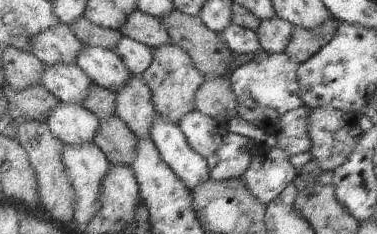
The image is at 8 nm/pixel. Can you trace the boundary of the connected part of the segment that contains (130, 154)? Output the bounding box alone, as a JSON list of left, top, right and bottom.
[93,115,138,169]

